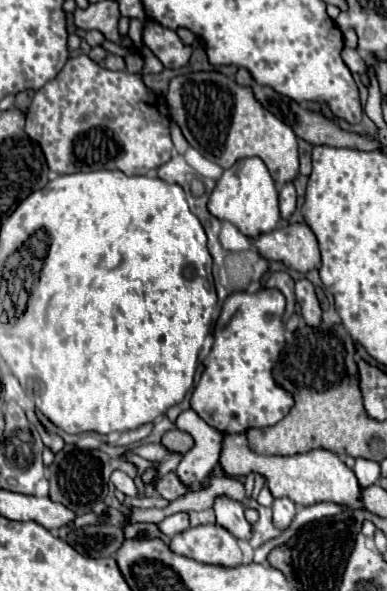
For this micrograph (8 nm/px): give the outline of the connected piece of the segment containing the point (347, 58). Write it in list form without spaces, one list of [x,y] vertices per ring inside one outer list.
[[[342,48],[342,60],[354,74],[366,72],[366,64],[364,64],[364,60],[360,58],[360,54],[354,48]]]

